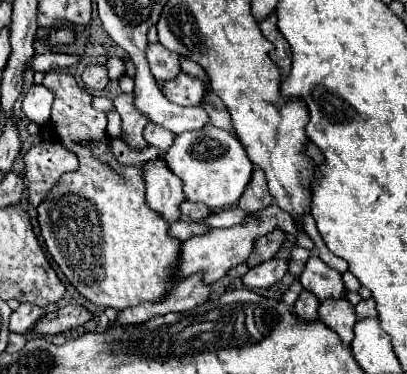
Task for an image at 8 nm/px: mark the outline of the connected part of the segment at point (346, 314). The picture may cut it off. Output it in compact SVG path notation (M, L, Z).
M338 299L338 301L324 301L318 309L318 317L324 319L324 323L328 323L328 327L342 339L344 345L350 345L354 339L354 323L356 323L356 315L354 315L354 307L346 301L346 299Z

